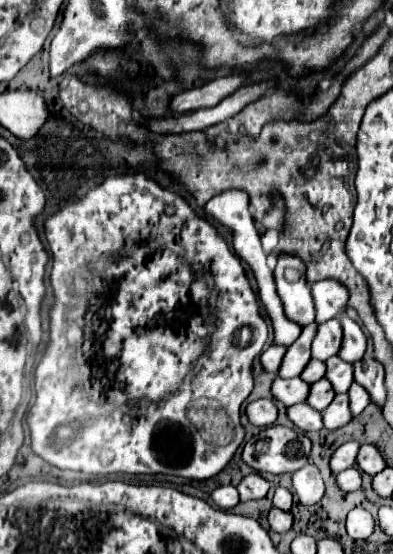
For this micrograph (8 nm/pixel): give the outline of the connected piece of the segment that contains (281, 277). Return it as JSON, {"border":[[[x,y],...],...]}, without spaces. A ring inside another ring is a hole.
{"border":[[[280,253],[274,269],[278,295],[284,305],[284,313],[302,327],[314,321],[314,301],[306,281],[306,265],[300,257]]]}

